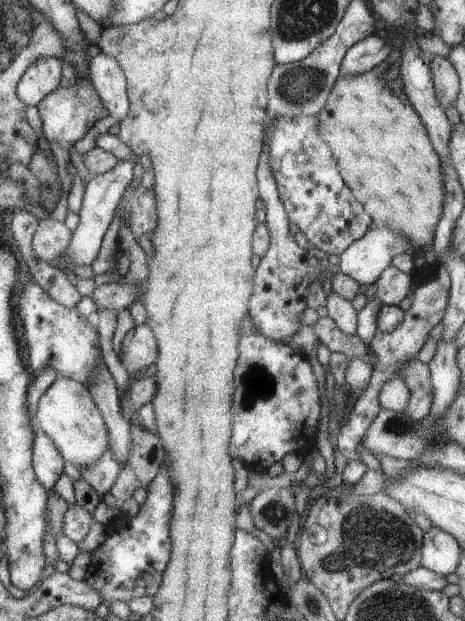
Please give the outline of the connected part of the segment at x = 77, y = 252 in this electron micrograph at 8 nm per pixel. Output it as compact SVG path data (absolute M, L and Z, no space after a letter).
M127 160L120 161L110 172L94 175L85 186L85 194L82 201L82 208L79 212L80 222L76 229L72 231L72 238L69 247L62 253L64 263L67 266L91 266L99 255L101 241L107 233L107 228L111 225L120 201L124 196L124 191L128 189L133 181L133 166L135 162Z

